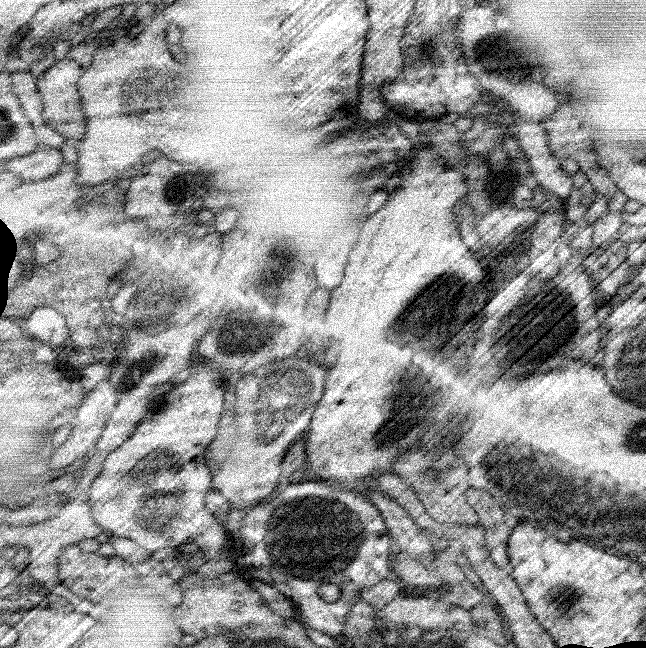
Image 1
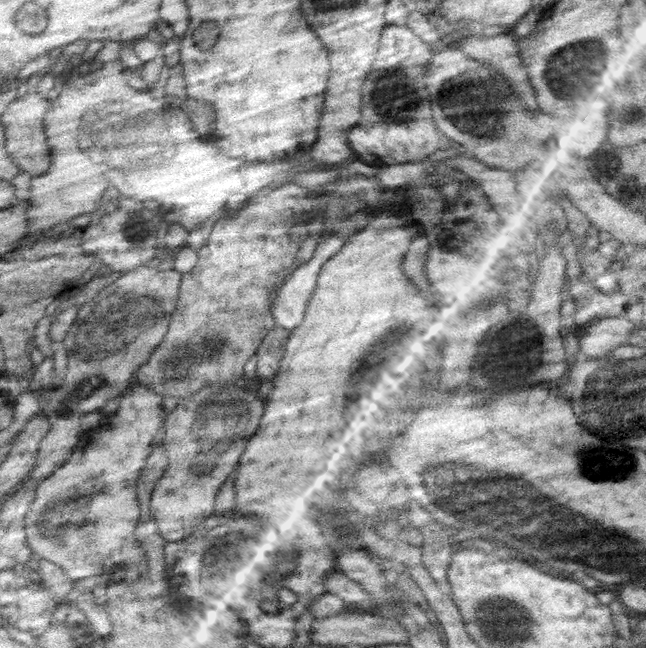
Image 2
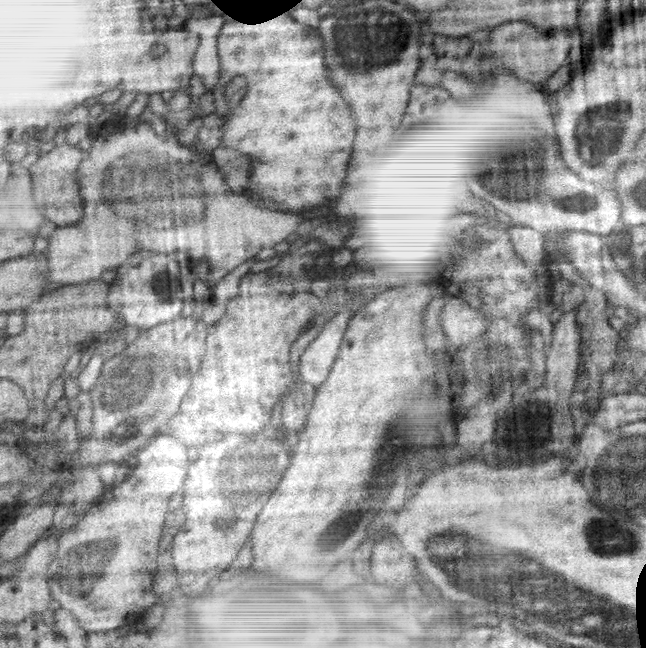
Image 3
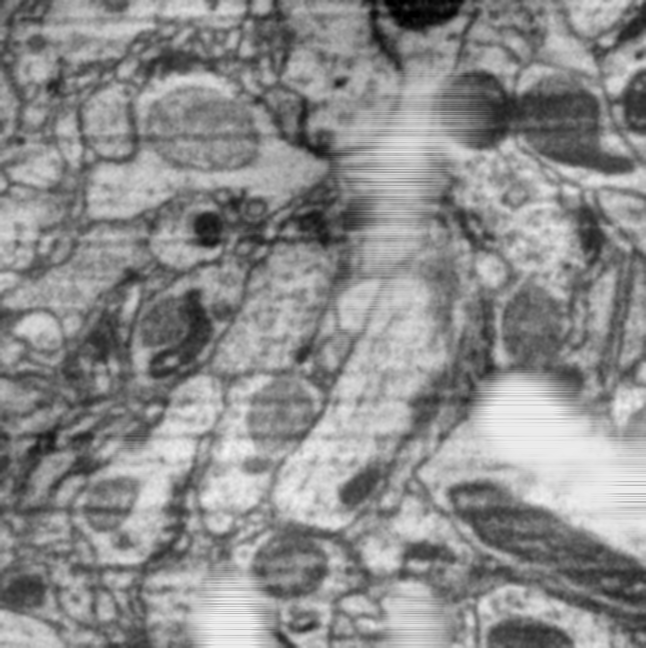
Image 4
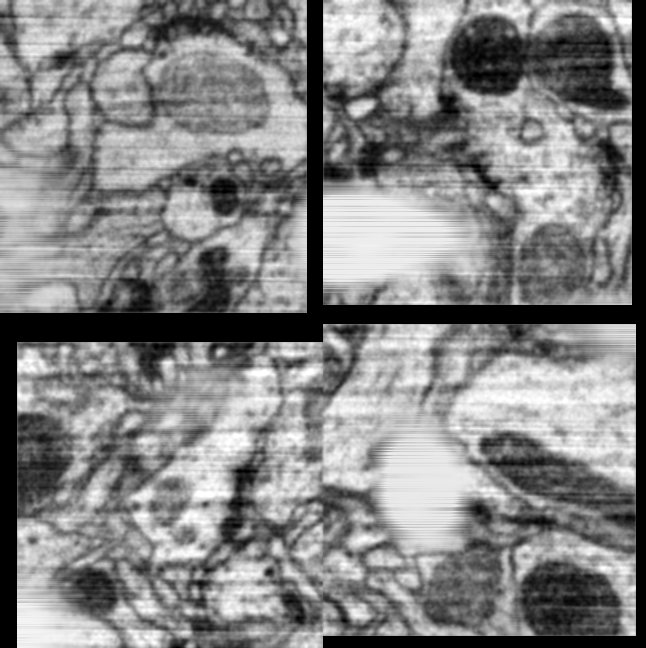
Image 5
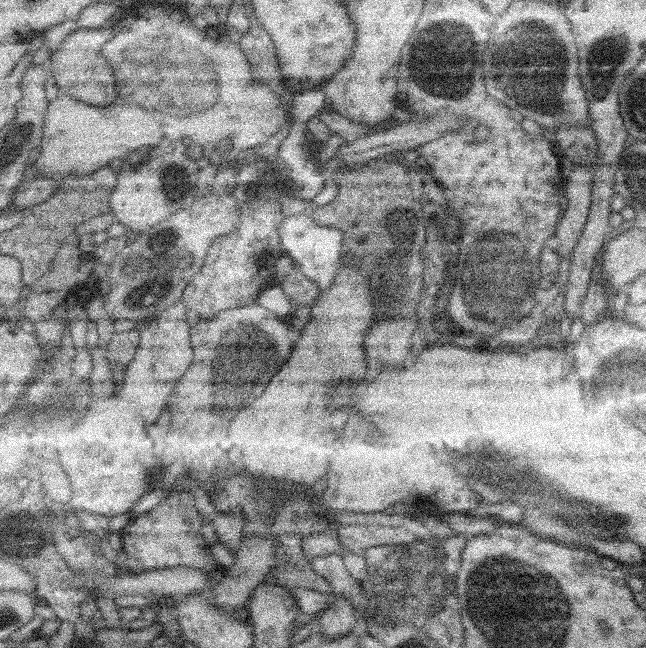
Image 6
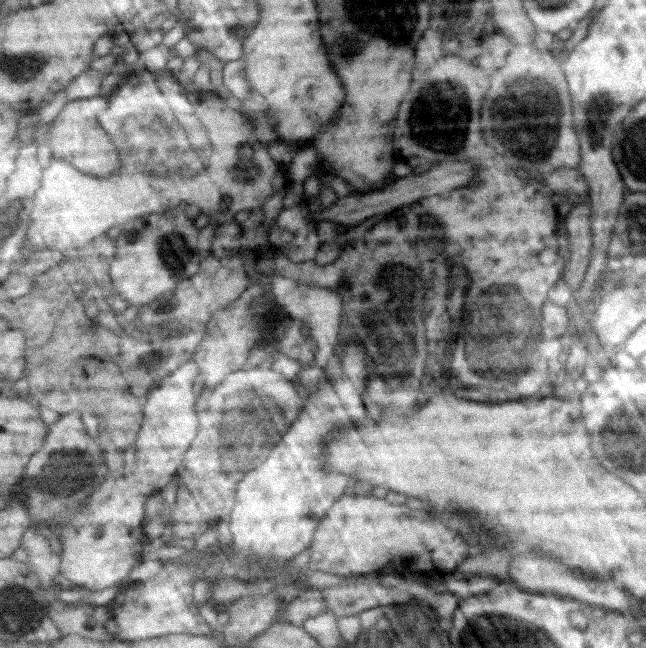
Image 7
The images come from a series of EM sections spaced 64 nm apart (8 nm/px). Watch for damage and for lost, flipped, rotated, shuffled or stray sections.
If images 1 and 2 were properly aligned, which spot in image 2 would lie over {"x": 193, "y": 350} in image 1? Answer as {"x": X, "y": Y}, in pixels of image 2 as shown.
{"x": 129, "y": 379}

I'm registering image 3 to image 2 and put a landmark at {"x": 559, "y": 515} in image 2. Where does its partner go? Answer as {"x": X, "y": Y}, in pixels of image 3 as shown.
{"x": 568, "y": 591}

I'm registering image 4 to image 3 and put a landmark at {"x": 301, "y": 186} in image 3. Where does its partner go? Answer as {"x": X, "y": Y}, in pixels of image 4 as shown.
{"x": 347, "y": 132}

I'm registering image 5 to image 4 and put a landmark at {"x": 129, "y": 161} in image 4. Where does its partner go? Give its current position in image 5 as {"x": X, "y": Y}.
{"x": 140, "y": 127}

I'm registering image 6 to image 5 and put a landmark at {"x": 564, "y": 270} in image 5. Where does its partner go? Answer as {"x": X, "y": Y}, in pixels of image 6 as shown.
{"x": 507, "y": 277}

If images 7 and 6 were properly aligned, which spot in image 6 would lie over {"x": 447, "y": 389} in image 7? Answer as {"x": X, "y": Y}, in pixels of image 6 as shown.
{"x": 443, "y": 333}

